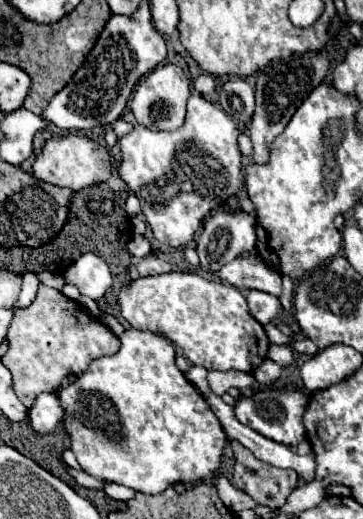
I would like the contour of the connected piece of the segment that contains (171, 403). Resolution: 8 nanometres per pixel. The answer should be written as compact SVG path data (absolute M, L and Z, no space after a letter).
M126 329L120 343L122 347L116 355L94 359L76 383L62 387L58 393L66 411L64 427L80 467L100 481L114 481L152 495L162 493L168 485L196 483L214 477L228 437L224 437L220 421L216 421L204 397L192 389L176 367L172 343L158 333L140 329Z

